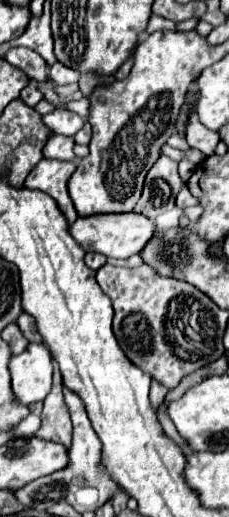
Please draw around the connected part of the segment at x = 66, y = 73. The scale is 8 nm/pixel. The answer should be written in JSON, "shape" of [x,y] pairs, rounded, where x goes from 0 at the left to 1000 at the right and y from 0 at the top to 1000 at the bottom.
{"shape":[[[240,120],[223,132],[214,132],[214,147],[231,147],[231,162],[258,166],[258,162],[310,162],[310,159],[336,159],[345,155],[345,135],[319,135],[266,120]]]}

